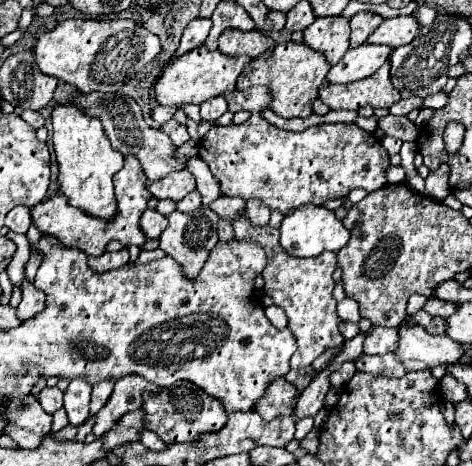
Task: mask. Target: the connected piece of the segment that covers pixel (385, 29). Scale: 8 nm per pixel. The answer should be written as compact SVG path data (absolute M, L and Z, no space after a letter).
M398 16L386 18L370 36L368 44L386 44L390 48L398 48L402 44L412 42L418 32L418 20L414 16Z

